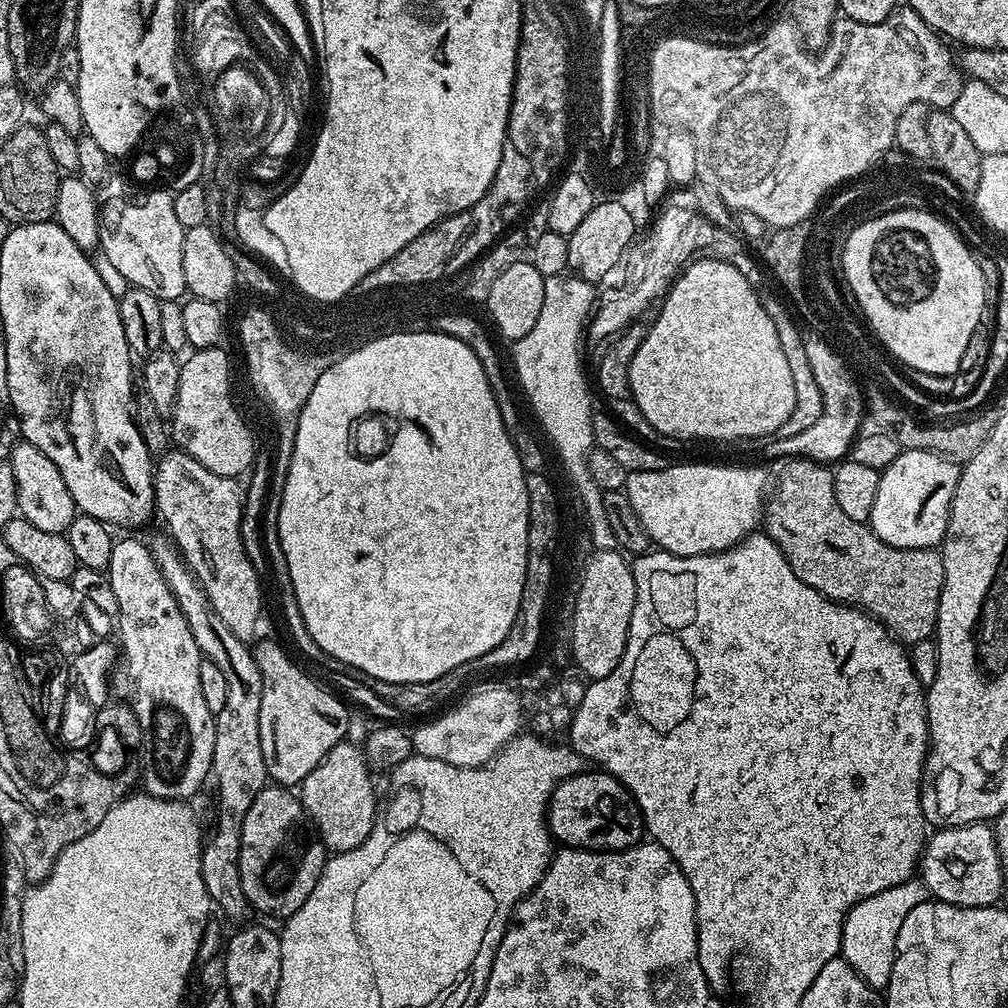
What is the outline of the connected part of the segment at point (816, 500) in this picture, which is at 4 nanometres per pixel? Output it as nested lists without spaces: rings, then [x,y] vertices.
[[[789,459],[788,464],[784,468],[784,473],[780,476],[780,489],[776,492],[776,497],[769,499],[766,504],[766,511],[762,517],[763,527],[766,529],[768,536],[779,546],[782,554],[786,558],[786,562],[790,562],[790,566],[794,570],[794,574],[802,582],[806,582],[806,586],[810,586],[814,590],[818,590],[828,600],[834,600],[838,604],[847,604],[855,606],[868,613],[869,616],[876,617],[897,640],[905,645],[911,646],[917,644],[919,640],[927,640],[936,631],[936,615],[938,614],[938,602],[942,594],[942,586],[944,580],[943,558],[936,548],[895,548],[889,544],[883,544],[875,532],[872,531],[868,524],[859,524],[852,521],[847,514],[842,514],[842,510],[838,506],[838,502],[834,498],[834,482],[832,481],[832,472],[823,464],[817,464],[815,460],[798,460]]]

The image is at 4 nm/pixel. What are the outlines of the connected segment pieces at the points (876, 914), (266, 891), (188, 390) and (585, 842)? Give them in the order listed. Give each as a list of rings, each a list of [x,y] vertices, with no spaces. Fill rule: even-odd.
[[[913,878],[858,902],[844,915],[840,956],[871,988],[887,989],[890,970],[894,970],[898,930],[902,930],[902,921],[906,914],[910,914],[910,910],[914,910],[914,906],[929,898],[930,893],[923,879]]]
[[[266,786],[256,795],[250,810],[246,810],[246,818],[240,827],[240,881],[249,904],[257,913],[287,918],[306,902],[306,898],[310,898],[310,890],[314,890],[324,869],[326,849],[309,827],[309,820],[299,795],[281,786]]]
[[[223,347],[198,348],[180,365],[178,392],[170,417],[170,440],[179,451],[190,454],[206,470],[240,478],[252,464],[252,432],[238,409],[232,405],[232,388],[228,385],[228,356]]]
[[[581,770],[576,776],[559,781],[547,802],[546,819],[553,841],[566,848],[621,852],[641,843],[646,836],[640,807],[632,801],[631,794],[603,770]]]

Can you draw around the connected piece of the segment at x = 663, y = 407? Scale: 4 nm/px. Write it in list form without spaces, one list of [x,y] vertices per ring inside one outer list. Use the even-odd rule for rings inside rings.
[[[696,264],[696,268],[692,268],[692,272],[688,272],[688,276],[684,276],[684,280],[680,280],[680,284],[676,284],[676,292],[672,293],[672,300],[668,302],[668,308],[664,308],[664,316],[660,316],[660,324],[656,324],[656,328],[652,328],[652,336],[647,336],[638,346],[628,371],[630,399],[635,404],[636,409],[642,413],[645,422],[652,428],[653,433],[659,434],[661,432],[662,435],[673,436],[676,440],[752,440],[755,436],[771,437],[778,430],[778,426],[782,426],[782,422],[786,422],[786,418],[790,418],[790,410],[794,410],[794,377],[790,375],[786,354],[782,354],[782,342],[778,342],[778,330],[774,330],[774,322],[770,322],[770,314],[766,314],[761,293],[756,293],[752,289],[753,286],[751,279],[740,280],[740,276],[736,276],[736,272],[732,272],[732,268],[724,268],[724,264]]]

